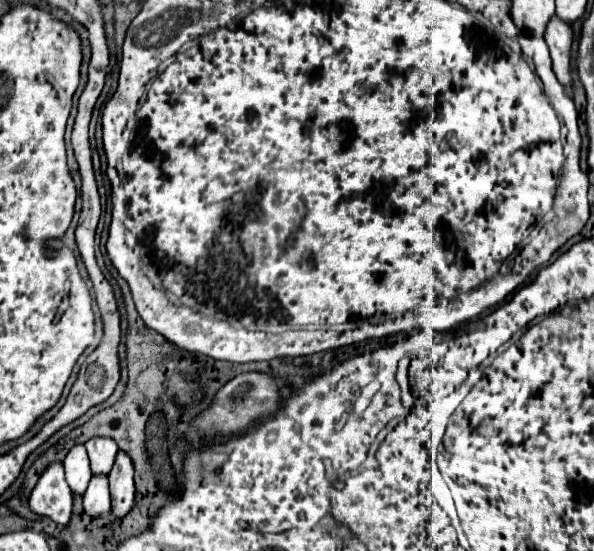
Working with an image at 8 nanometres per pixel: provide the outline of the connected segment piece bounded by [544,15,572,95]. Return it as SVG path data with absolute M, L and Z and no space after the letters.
M556 15L548 21L544 39L550 47L550 57L554 63L554 73L558 77L558 81L566 87L566 93L572 95L570 89L570 45L572 45L572 29L562 21L556 19Z

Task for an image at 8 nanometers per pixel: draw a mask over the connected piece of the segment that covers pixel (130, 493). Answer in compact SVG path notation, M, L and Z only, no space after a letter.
M126 451L116 453L116 463L110 471L110 497L112 497L112 513L116 517L124 517L134 503L134 465Z

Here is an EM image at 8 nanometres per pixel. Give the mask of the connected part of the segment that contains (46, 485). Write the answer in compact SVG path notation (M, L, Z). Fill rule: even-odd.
M52 461L40 473L28 505L34 513L50 517L58 525L66 525L72 513L72 491L64 479L64 467L60 461Z

